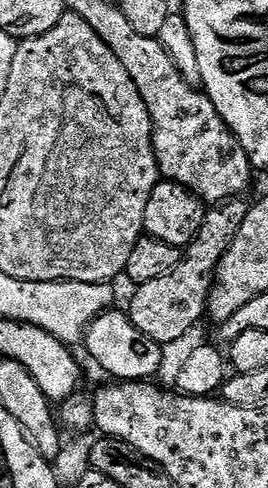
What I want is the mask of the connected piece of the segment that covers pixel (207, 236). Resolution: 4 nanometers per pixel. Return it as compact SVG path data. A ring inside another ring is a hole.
M236 198L208 207L205 222L201 222L201 230L197 230L197 239L187 245L182 262L169 274L153 278L134 289L129 315L133 326L137 326L141 334L149 334L149 338L157 343L170 346L177 343L199 319L204 319L207 299L215 284L215 271L219 268L221 258L225 258L233 238L237 238L241 222L245 222L249 207L248 201L245 201L246 199Z

